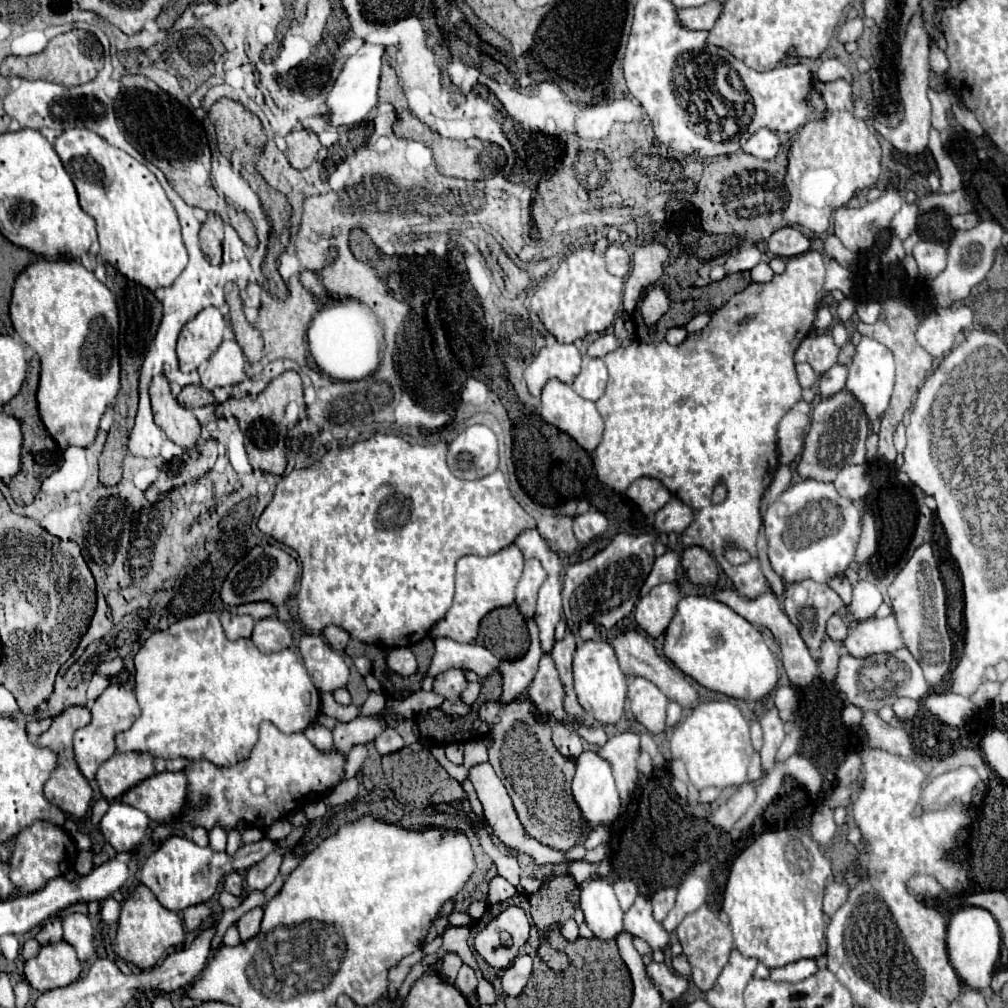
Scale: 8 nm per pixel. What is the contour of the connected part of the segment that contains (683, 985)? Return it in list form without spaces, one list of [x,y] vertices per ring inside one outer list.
[[[650,963],[646,965],[646,973],[664,1001],[674,1001],[688,989],[688,979],[676,975],[666,963]]]

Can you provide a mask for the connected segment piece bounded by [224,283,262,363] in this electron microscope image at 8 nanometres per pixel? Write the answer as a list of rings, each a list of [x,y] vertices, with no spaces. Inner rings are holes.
[[[226,283],[224,285],[226,293],[226,303],[230,307],[230,323],[232,331],[236,335],[238,345],[242,347],[248,363],[258,363],[262,359],[262,335],[258,333],[256,327],[252,327],[242,311],[242,299],[238,295],[236,283]]]

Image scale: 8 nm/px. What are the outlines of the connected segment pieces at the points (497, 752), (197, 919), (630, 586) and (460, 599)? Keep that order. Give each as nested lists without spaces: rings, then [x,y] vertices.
[[[518,699],[510,703],[484,703],[480,707],[480,719],[490,727],[490,765],[510,793],[526,833],[558,851],[566,851],[572,845],[582,843],[586,831],[570,793],[570,781],[576,771],[576,761],[560,755],[552,745],[552,721],[548,717],[536,717],[536,707],[530,701]]]
[[[194,905],[190,909],[184,909],[180,915],[184,919],[184,927],[188,931],[196,931],[204,923],[204,919],[210,915],[210,909],[206,905]]]
[[[618,533],[612,543],[596,553],[588,561],[574,563],[564,575],[564,615],[570,623],[592,623],[596,627],[612,629],[620,619],[628,617],[640,599],[640,587],[644,585],[654,563],[654,535],[632,537]]]
[[[508,545],[506,549],[500,549],[498,553],[488,557],[476,557],[476,555],[462,557],[456,565],[454,603],[450,607],[450,613],[446,613],[430,629],[430,637],[432,639],[450,637],[458,643],[474,641],[478,635],[478,625],[488,611],[514,603],[514,587],[522,575],[522,569],[524,569],[524,557],[516,545]]]

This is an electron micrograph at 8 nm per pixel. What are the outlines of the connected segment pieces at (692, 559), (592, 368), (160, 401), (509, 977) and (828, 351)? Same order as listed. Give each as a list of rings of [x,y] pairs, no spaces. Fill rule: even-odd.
[[[692,545],[684,549],[682,565],[688,579],[696,585],[710,585],[718,581],[718,565],[714,557],[700,545]]]
[[[588,359],[580,375],[576,377],[572,389],[582,397],[592,403],[596,403],[602,393],[606,391],[606,381],[608,381],[608,371],[602,359]]]
[[[156,375],[150,383],[150,399],[154,423],[166,433],[170,441],[180,447],[194,447],[200,437],[200,423],[192,411],[178,405],[172,397],[164,375]]]
[[[520,955],[514,959],[514,963],[502,971],[502,989],[508,993],[508,995],[518,995],[528,977],[532,973],[532,959],[528,955]]]
[[[826,333],[826,335],[818,335],[816,339],[806,337],[798,351],[794,361],[796,363],[808,363],[818,375],[824,375],[830,367],[836,365],[836,357],[838,357],[838,347],[834,345],[834,339]]]

